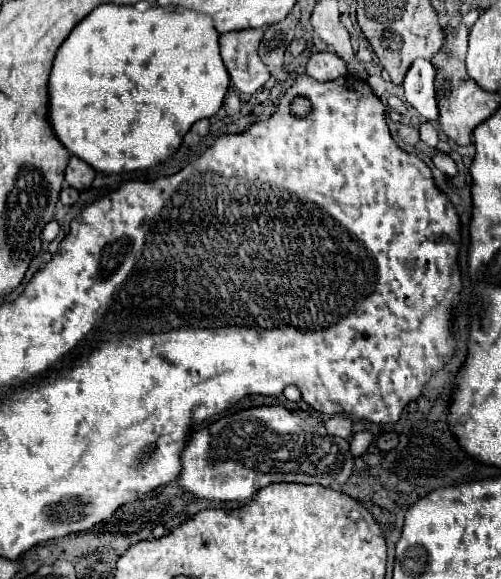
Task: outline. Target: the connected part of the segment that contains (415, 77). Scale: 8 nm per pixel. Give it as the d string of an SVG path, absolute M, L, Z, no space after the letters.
M418 58L414 60L402 84L408 104L414 106L418 114L424 116L428 122L434 122L438 118L438 106L434 96L434 76L436 76L434 64L426 58Z

